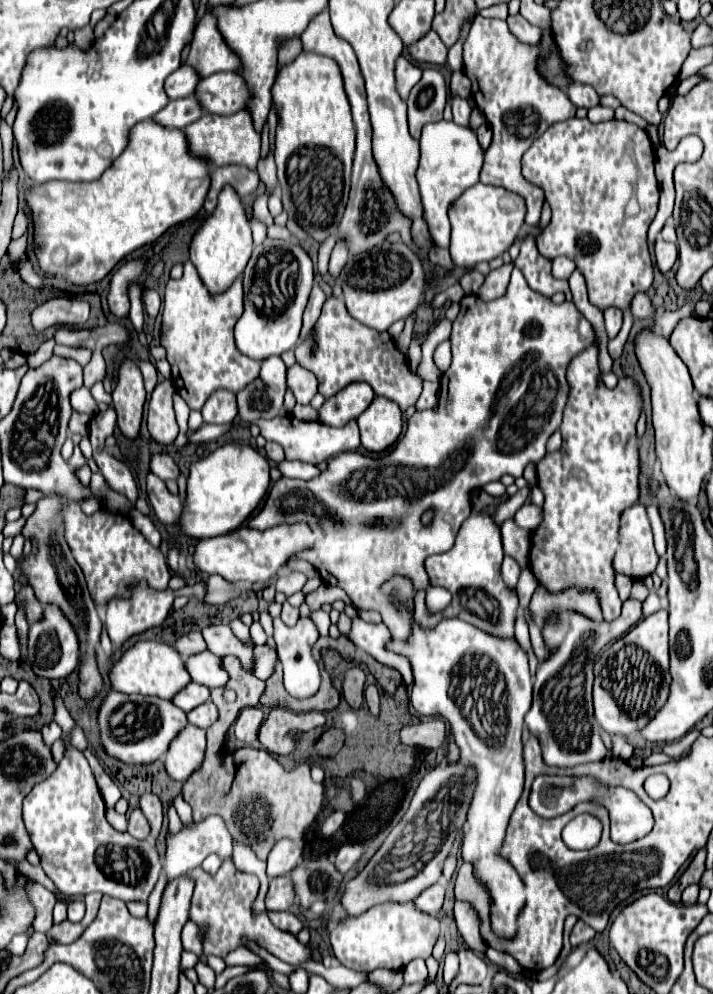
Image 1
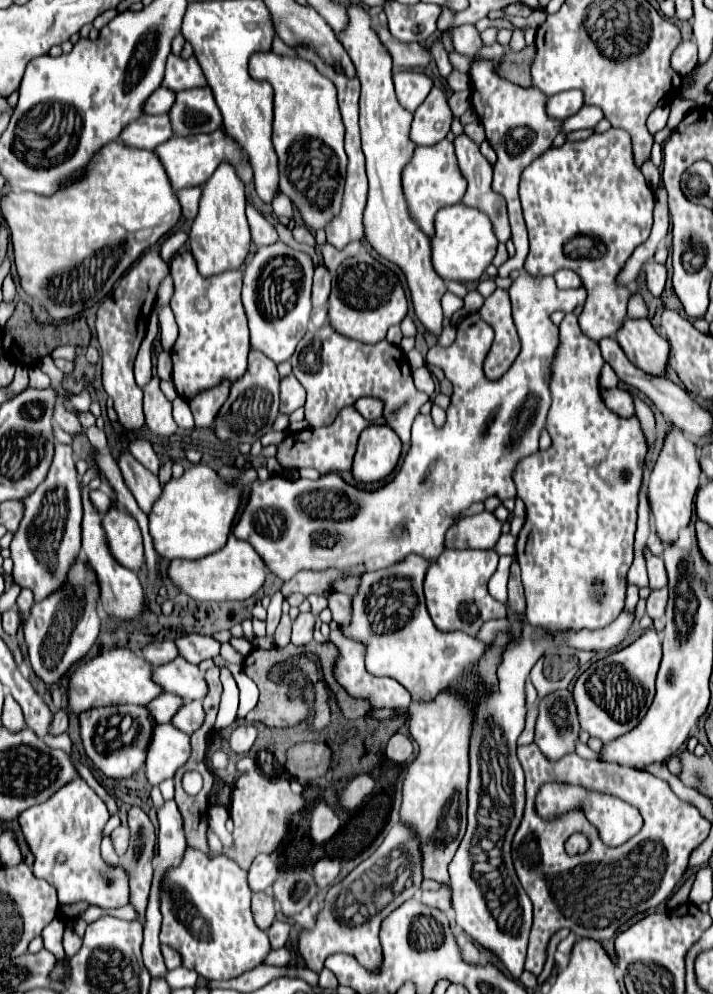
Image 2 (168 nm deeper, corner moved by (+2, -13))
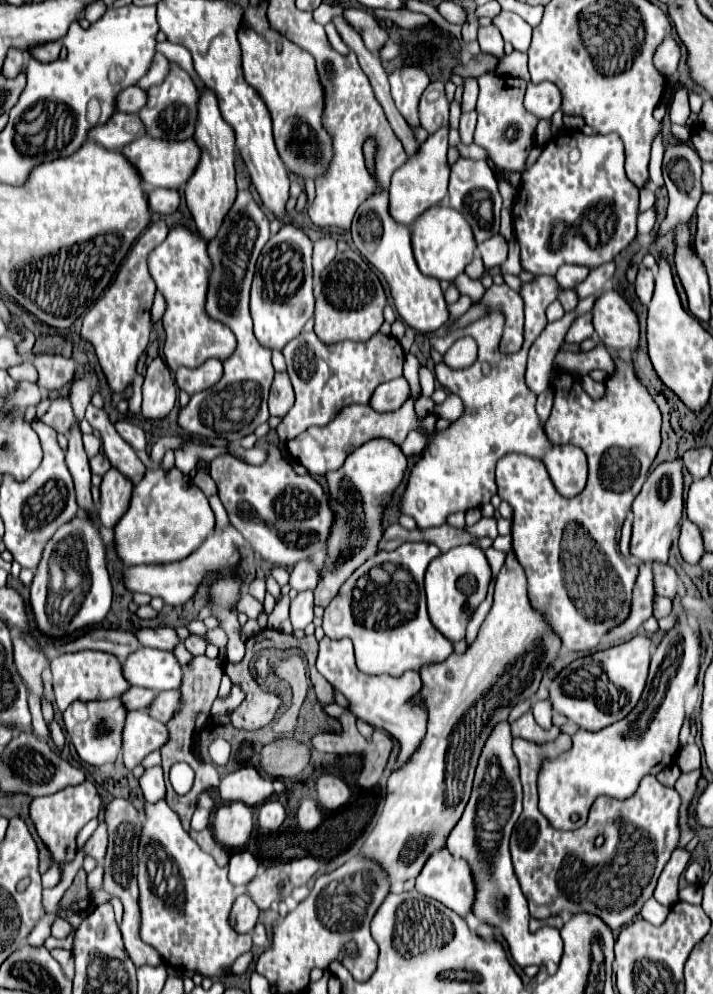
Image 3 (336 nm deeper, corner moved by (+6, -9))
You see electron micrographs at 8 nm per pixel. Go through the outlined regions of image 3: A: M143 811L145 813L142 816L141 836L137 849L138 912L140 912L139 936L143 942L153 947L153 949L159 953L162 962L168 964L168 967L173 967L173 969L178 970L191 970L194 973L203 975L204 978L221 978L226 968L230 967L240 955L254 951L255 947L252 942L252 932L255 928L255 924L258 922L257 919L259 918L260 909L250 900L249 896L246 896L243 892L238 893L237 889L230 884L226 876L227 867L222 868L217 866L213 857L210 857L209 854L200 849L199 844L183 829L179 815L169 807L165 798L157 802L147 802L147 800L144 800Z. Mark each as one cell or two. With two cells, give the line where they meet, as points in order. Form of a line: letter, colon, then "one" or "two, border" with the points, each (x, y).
A: two, border (238, 893), (229, 909), (228, 923), (240, 933), (251, 934)

